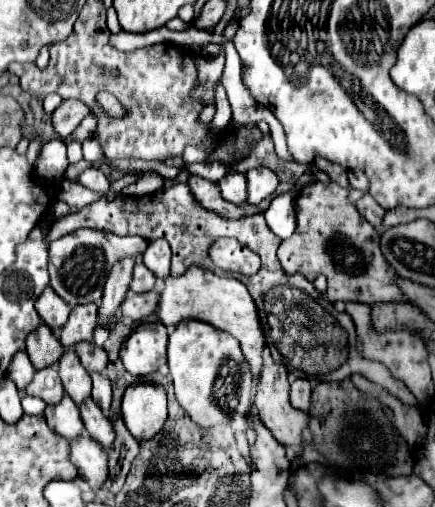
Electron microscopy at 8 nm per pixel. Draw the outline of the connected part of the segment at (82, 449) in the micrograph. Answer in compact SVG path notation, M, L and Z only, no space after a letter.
M88 434L70 440L70 462L78 468L78 476L88 482L92 490L98 490L108 478L108 454Z

